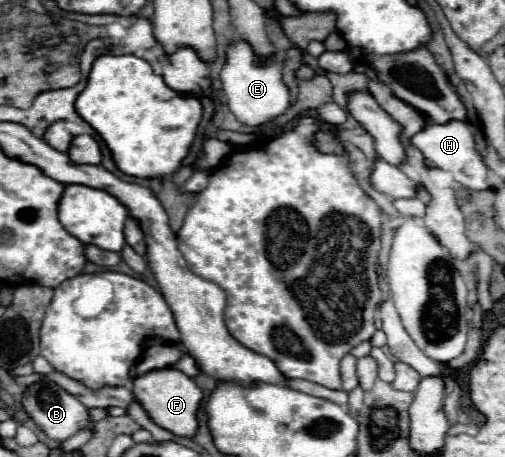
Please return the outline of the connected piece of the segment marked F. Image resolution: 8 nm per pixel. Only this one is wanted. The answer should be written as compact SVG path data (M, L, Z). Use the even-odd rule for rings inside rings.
M173 367L161 369L161 371L149 371L133 381L133 393L135 393L135 399L149 413L149 417L163 429L179 437L193 437L197 433L197 427L199 427L197 411L203 399L203 391L183 371Z

